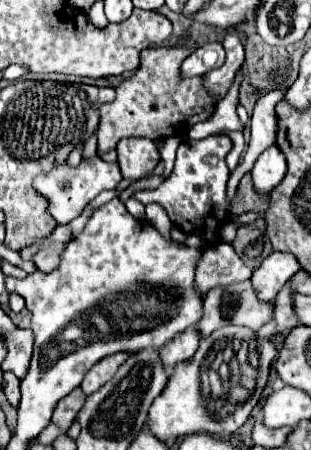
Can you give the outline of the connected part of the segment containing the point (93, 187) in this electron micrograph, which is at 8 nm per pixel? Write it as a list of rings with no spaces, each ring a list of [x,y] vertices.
[[[94,155],[90,159],[82,159],[78,167],[70,167],[68,163],[62,163],[52,171],[38,175],[34,179],[34,191],[48,199],[48,211],[56,219],[56,223],[66,225],[72,219],[76,219],[100,191],[116,189],[120,181],[122,181],[122,173],[118,169],[118,163],[108,163],[102,161],[98,155]]]

